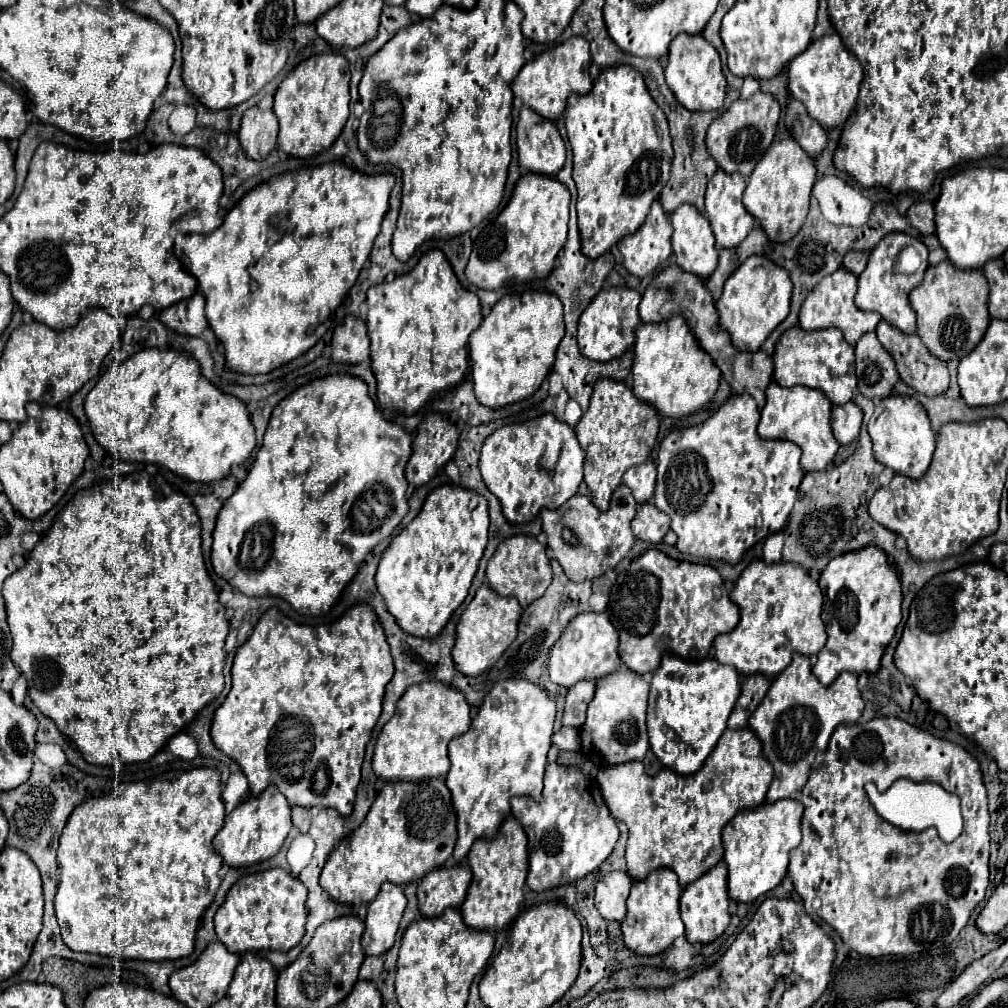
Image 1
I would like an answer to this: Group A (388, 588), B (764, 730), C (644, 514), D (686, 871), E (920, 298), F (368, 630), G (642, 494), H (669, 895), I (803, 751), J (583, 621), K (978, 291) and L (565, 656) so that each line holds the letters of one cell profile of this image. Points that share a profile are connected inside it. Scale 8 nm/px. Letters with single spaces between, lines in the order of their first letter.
A
B I
C
D
E K
F
G
H
J L

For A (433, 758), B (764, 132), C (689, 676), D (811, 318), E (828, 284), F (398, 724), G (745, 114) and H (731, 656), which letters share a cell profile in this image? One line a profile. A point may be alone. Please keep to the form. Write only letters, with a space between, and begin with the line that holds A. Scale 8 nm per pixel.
A F
B G
C
D E
H

